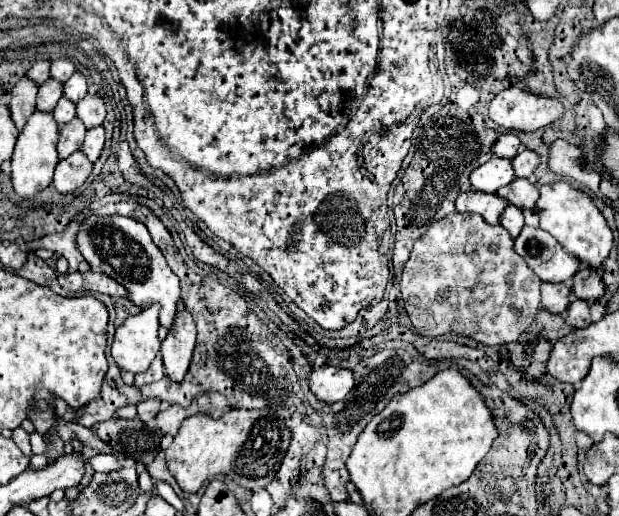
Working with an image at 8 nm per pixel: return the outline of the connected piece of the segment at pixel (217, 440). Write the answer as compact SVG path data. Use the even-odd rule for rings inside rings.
M269 408L263 410L227 410L227 414L223 414L221 418L211 418L209 414L193 414L189 418L183 420L179 434L175 436L173 444L167 448L167 466L169 472L175 476L175 480L179 482L179 486L185 492L195 494L203 482L215 478L215 476L229 476L233 478L239 486L255 490L255 488L265 488L275 474L279 472L279 466L285 458L285 452L289 448L291 442L291 430L287 424L283 424L283 420L279 416L275 416L275 422L269 424Z

